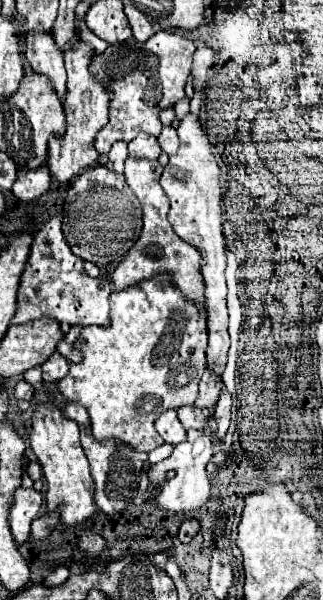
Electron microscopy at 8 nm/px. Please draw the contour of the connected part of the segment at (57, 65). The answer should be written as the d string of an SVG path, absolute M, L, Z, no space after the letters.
M33 29L27 35L27 61L33 71L43 73L51 79L57 95L65 99L67 75L65 65L61 61L61 49L55 45L53 33L45 33L45 29Z

